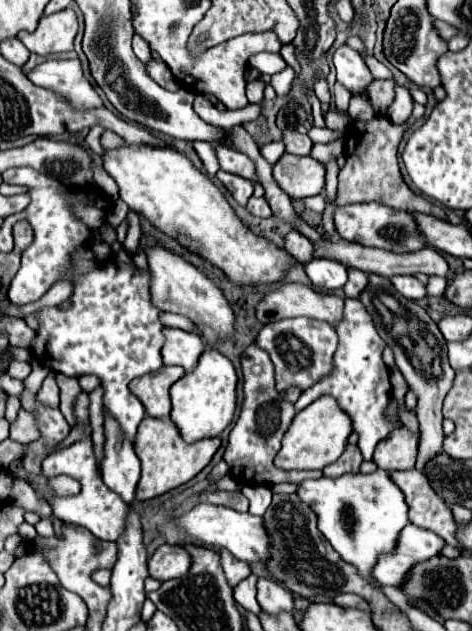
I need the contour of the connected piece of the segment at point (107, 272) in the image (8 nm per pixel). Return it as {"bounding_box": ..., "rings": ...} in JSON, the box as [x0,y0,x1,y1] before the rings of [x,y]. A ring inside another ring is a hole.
{"bounding_box":[33,261,163,441],"rings":[[[105,261],[105,269],[95,269],[87,275],[73,277],[75,291],[71,295],[71,309],[61,311],[59,307],[45,307],[39,311],[39,329],[37,337],[33,341],[33,353],[39,363],[45,367],[69,375],[69,377],[81,377],[81,375],[99,375],[101,385],[105,387],[105,409],[119,421],[129,441],[135,439],[137,425],[145,417],[145,409],[141,401],[129,391],[129,381],[135,377],[141,377],[145,373],[157,371],[161,367],[161,345],[163,345],[163,325],[159,321],[159,309],[151,305],[149,299],[149,273],[139,273],[133,265],[123,265],[119,261]]]}

